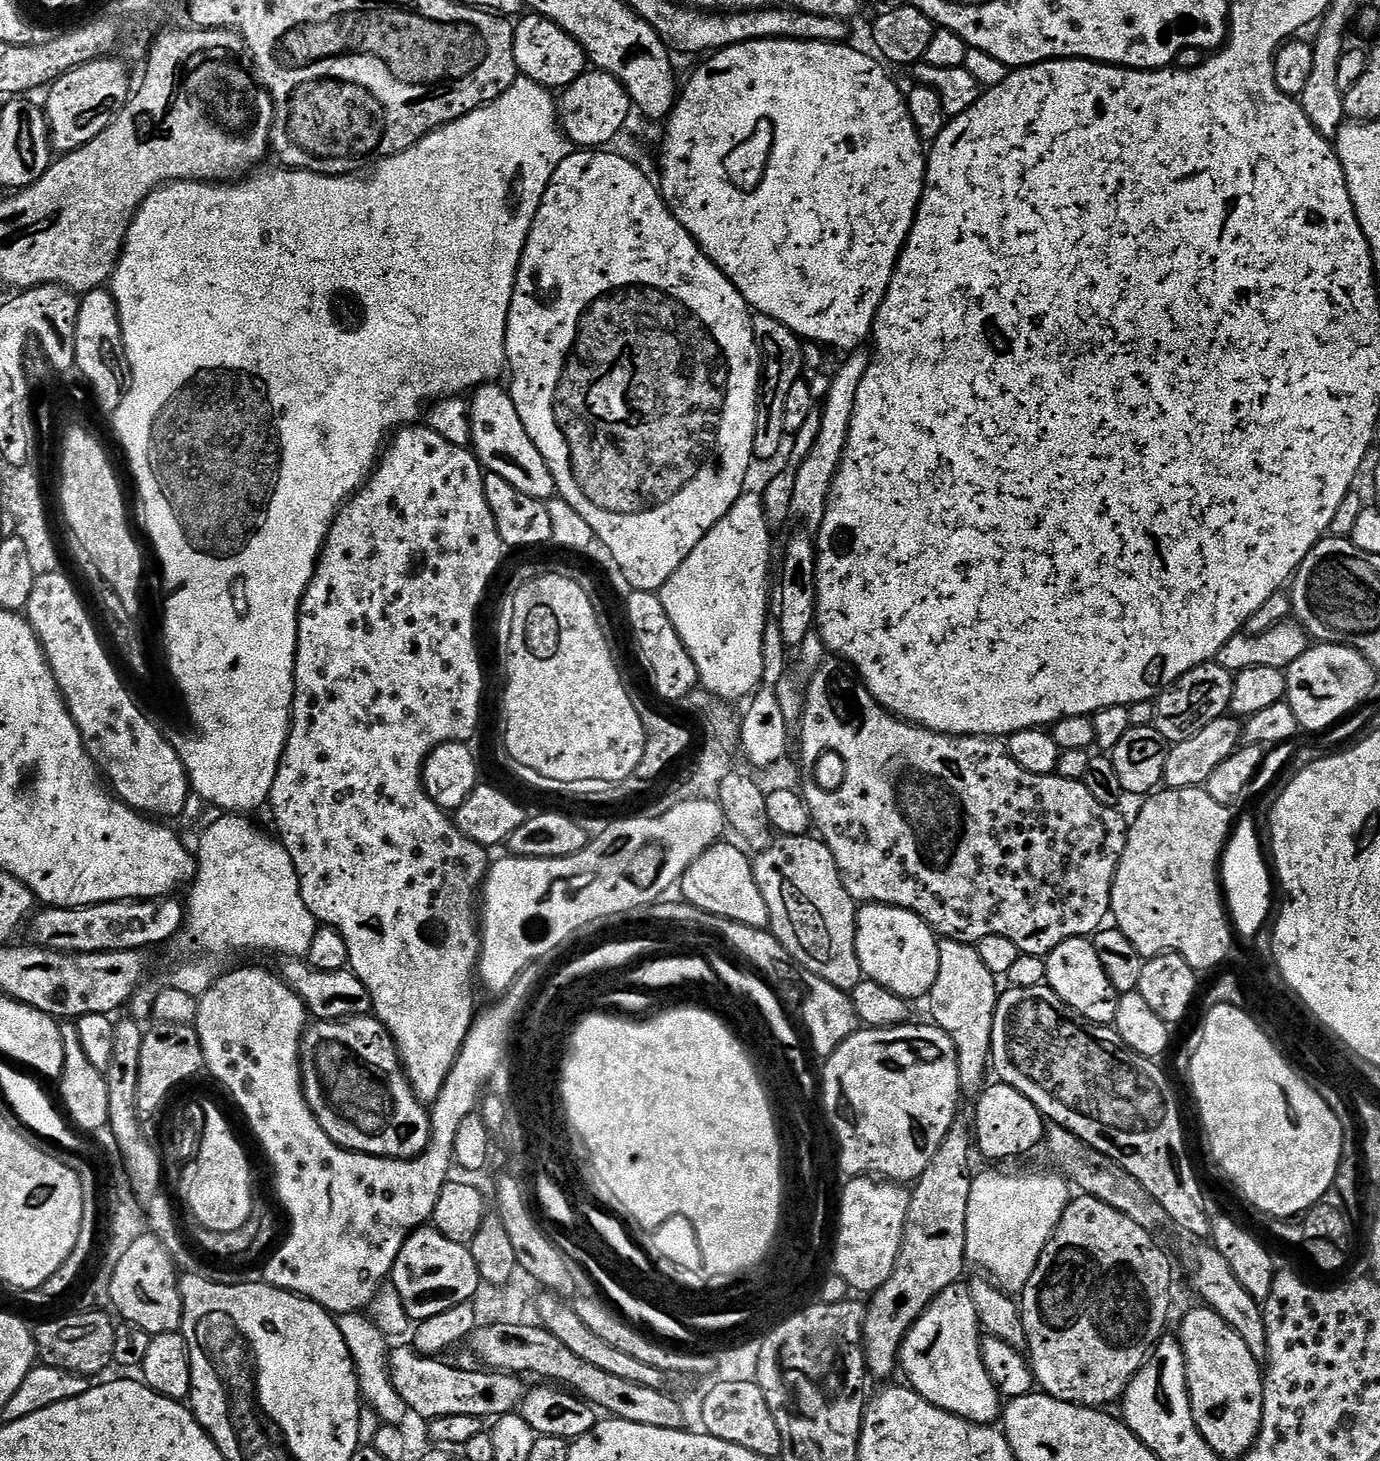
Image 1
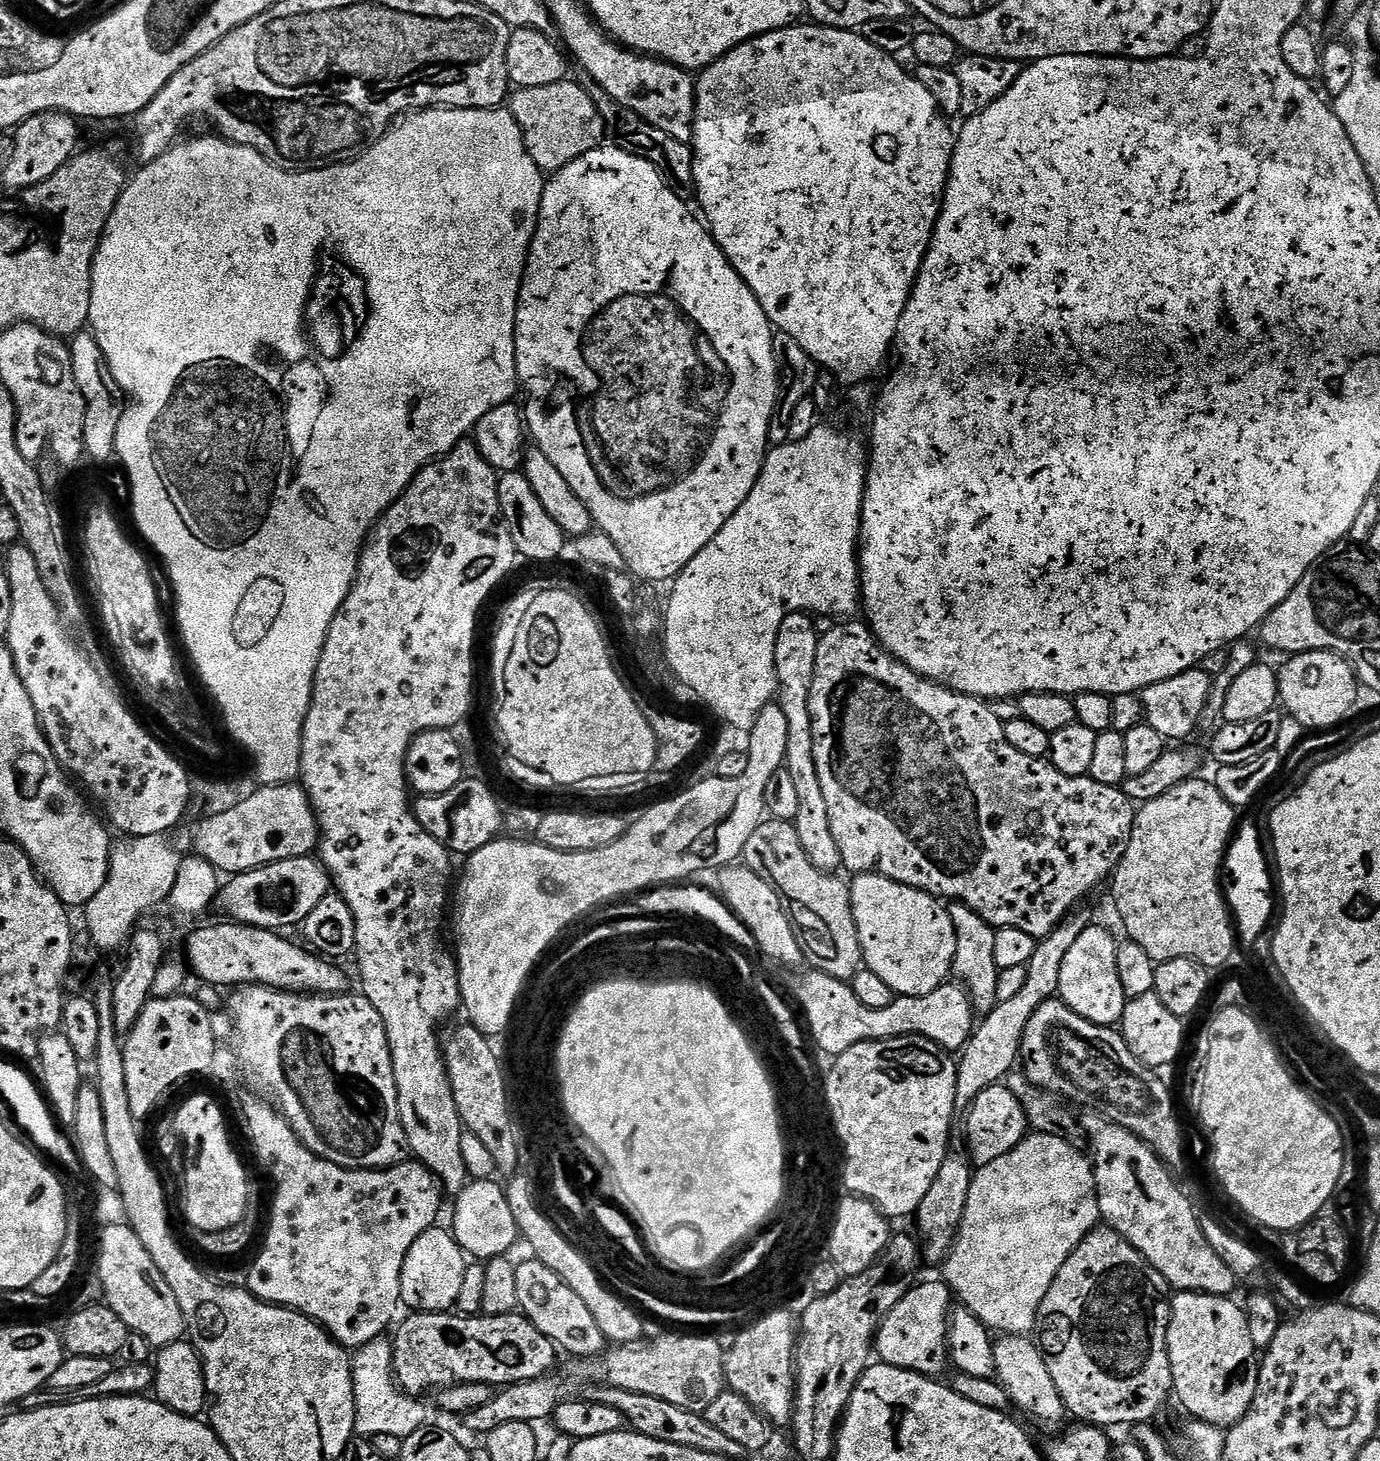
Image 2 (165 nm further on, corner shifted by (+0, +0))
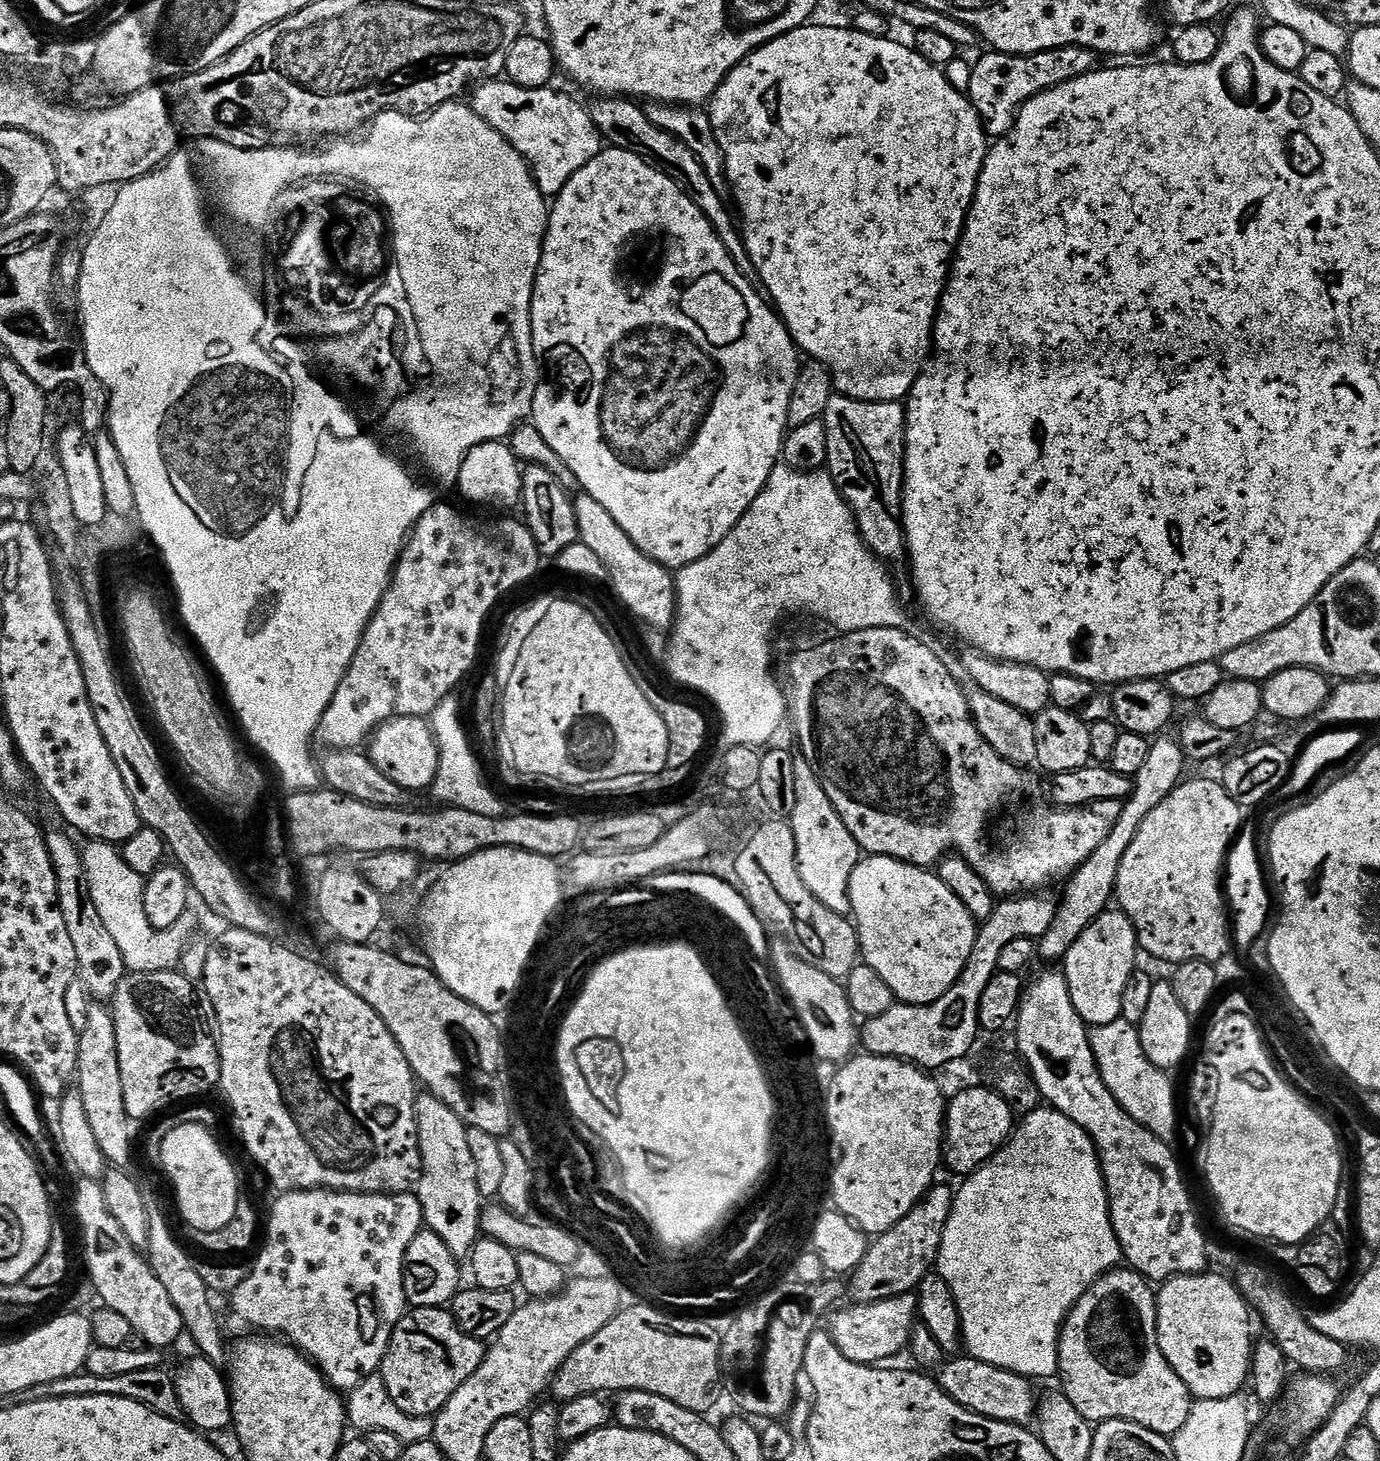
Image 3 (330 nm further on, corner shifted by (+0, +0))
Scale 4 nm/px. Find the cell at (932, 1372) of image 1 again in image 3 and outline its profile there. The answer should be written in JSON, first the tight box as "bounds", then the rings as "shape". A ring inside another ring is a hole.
{"bounds":[830,1295,918,1366],"shape":[[[915,1295],[895,1296],[882,1302],[847,1307],[841,1312],[836,1310],[831,1313],[830,1335],[838,1350],[850,1362],[880,1366],[891,1361],[888,1359],[898,1355],[903,1348],[905,1351],[909,1347],[914,1321],[918,1316]]]}

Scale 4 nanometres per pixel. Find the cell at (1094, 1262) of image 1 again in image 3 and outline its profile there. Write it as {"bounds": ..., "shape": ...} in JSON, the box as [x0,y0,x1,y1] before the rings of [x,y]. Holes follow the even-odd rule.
{"bounds":[1058,1266,1194,1437],"shape":[[[1117,1266],[1104,1276],[1100,1276],[1089,1288],[1085,1290],[1076,1305],[1068,1312],[1064,1320],[1064,1326],[1060,1329],[1058,1343],[1058,1380],[1064,1383],[1063,1399],[1072,1404],[1073,1409],[1081,1415],[1082,1419],[1099,1426],[1106,1420],[1125,1420],[1134,1422],[1146,1430],[1150,1430],[1159,1436],[1175,1437],[1178,1430],[1186,1424],[1186,1418],[1190,1418],[1190,1410],[1194,1403],[1194,1397],[1188,1391],[1187,1386],[1178,1378],[1178,1374],[1168,1365],[1166,1358],[1160,1349],[1160,1343],[1156,1337],[1156,1292],[1153,1285],[1145,1280],[1138,1272],[1132,1271],[1127,1266]]]}

